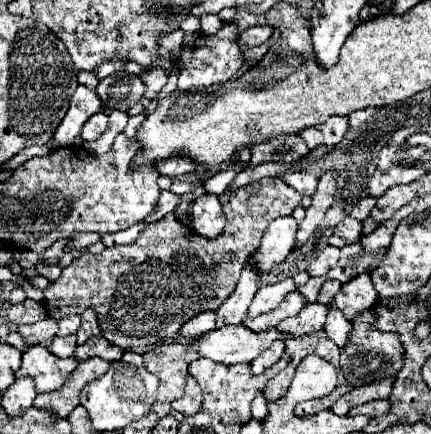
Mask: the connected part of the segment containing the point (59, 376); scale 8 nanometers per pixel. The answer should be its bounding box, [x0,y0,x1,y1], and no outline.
[16,346,76,392]

